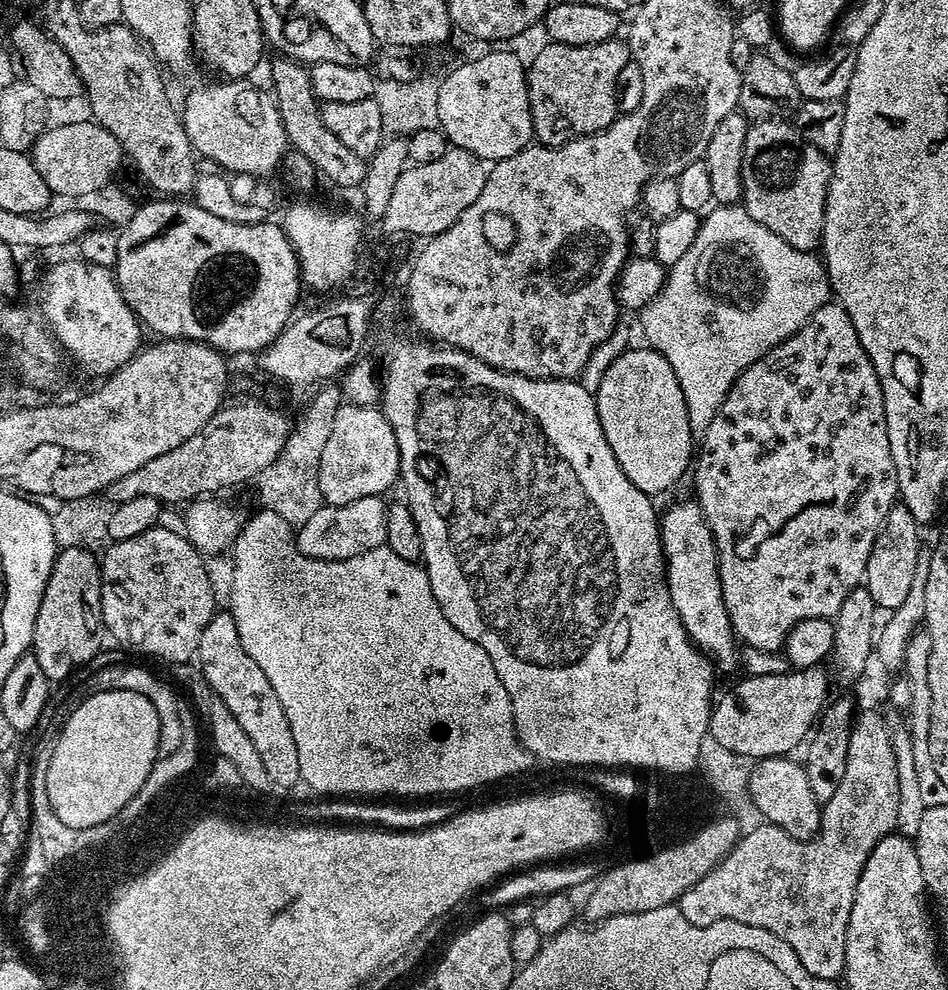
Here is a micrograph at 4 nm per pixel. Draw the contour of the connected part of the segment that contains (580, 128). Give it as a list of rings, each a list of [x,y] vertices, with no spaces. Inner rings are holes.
[[[620,38],[598,42],[594,46],[566,46],[549,42],[546,50],[542,50],[542,54],[538,54],[538,58],[534,58],[534,62],[526,68],[535,139],[541,144],[556,148],[559,144],[576,140],[580,136],[589,136],[609,128],[618,115],[616,87],[622,70],[629,62],[630,53],[627,43]]]

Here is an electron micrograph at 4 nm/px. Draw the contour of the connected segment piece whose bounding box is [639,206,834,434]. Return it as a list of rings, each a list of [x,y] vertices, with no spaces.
[[[716,206],[703,217],[700,232],[690,246],[690,250],[686,250],[686,254],[682,254],[682,258],[678,258],[678,262],[671,265],[664,281],[664,288],[639,313],[640,328],[644,331],[645,338],[648,339],[645,340],[647,347],[653,348],[655,352],[661,352],[670,362],[670,366],[674,366],[674,374],[678,374],[678,384],[682,386],[682,392],[686,398],[693,433],[702,434],[710,426],[710,422],[714,422],[722,402],[728,391],[734,386],[734,382],[740,377],[741,372],[762,359],[774,346],[778,346],[783,340],[790,338],[798,330],[802,330],[812,315],[824,304],[829,303],[833,292],[834,289],[828,282],[827,267],[819,255],[798,250],[794,246],[790,246],[790,242],[782,242],[782,238],[778,238],[778,234],[774,234],[774,230],[766,230],[766,226],[762,226],[762,222],[754,222],[754,218],[750,218],[750,214],[745,212],[743,207]]]

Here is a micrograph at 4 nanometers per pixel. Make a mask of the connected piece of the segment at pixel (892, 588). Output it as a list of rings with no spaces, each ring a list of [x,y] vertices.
[[[897,506],[890,510],[884,523],[884,529],[876,540],[875,550],[868,559],[866,573],[866,587],[885,610],[893,610],[901,606],[910,592],[910,586],[918,574],[920,567],[920,553],[922,551],[921,539],[922,524],[916,520],[914,514],[906,506]]]

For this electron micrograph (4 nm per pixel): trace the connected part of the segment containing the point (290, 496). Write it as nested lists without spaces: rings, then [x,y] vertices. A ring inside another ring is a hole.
[[[335,384],[321,387],[312,397],[300,424],[288,436],[287,446],[278,458],[256,477],[261,504],[265,509],[285,518],[286,522],[298,528],[318,509],[322,508],[323,496],[318,482],[318,469],[321,466],[323,448],[334,430],[337,412],[342,407],[343,389]]]

